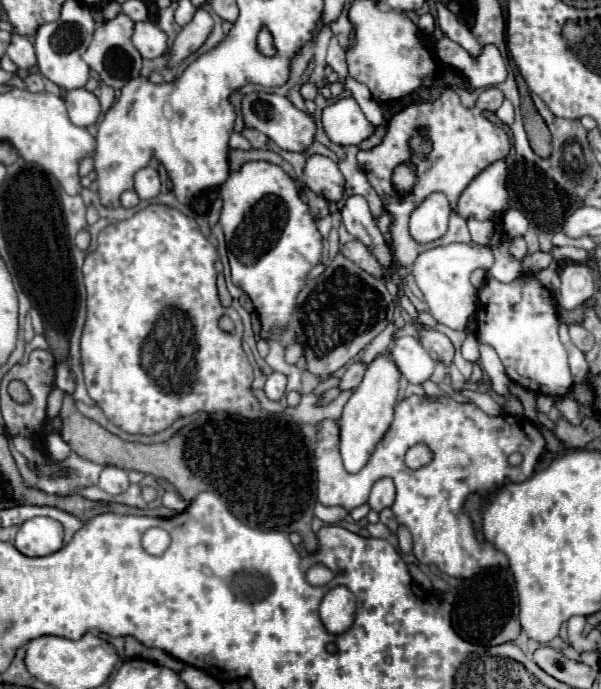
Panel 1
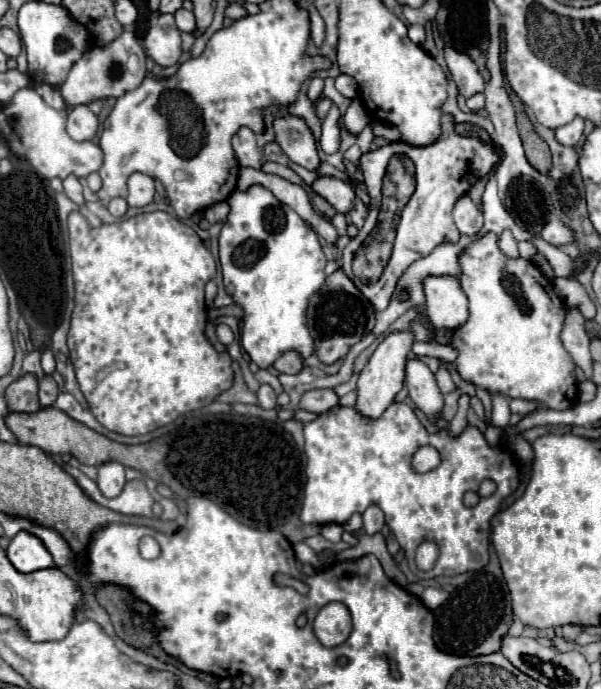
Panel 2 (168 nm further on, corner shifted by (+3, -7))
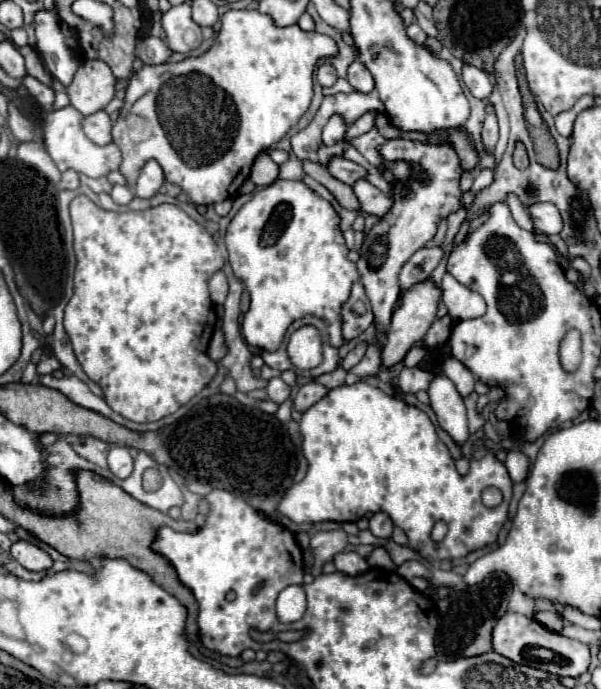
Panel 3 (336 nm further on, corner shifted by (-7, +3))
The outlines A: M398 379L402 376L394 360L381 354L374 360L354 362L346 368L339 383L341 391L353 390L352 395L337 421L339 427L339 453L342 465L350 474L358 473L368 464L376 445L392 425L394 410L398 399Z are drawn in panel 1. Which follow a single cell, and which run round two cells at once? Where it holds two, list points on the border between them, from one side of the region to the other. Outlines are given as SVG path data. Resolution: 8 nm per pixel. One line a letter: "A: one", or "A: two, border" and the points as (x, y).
A: two, border (369, 361), (363, 377), (355, 387), (355, 390)

